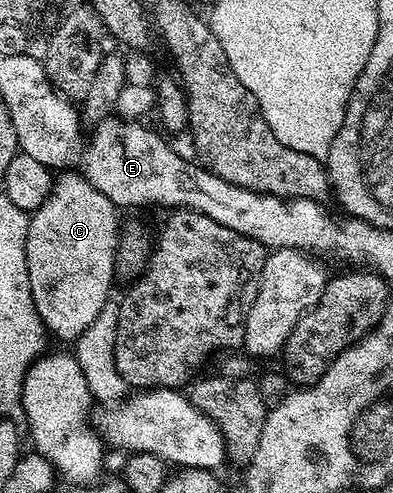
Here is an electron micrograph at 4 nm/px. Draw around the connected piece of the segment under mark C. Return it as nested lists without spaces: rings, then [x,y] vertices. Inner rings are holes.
[[[70,169],[53,180],[50,194],[29,216],[30,228],[26,231],[26,268],[30,278],[30,296],[34,298],[34,307],[42,318],[45,330],[51,336],[77,341],[96,321],[96,317],[107,306],[110,286],[116,280],[114,257],[118,254],[118,236],[120,234],[119,212],[112,201],[100,193],[77,170]]]

